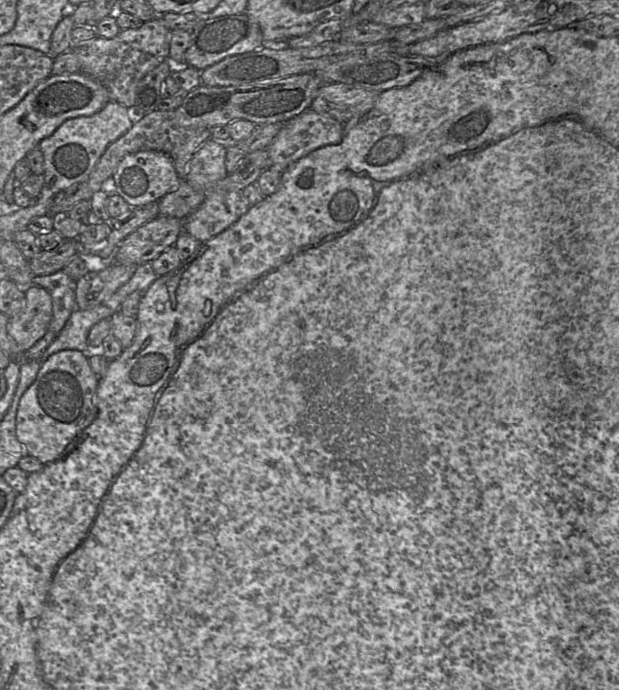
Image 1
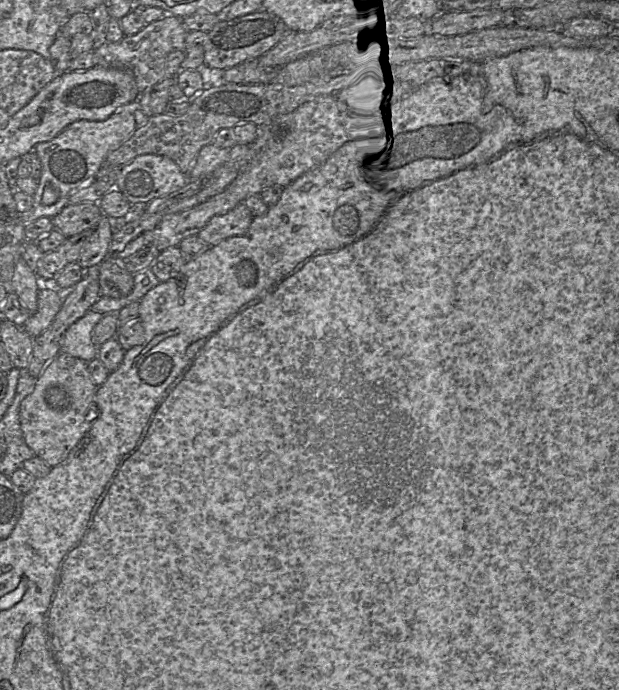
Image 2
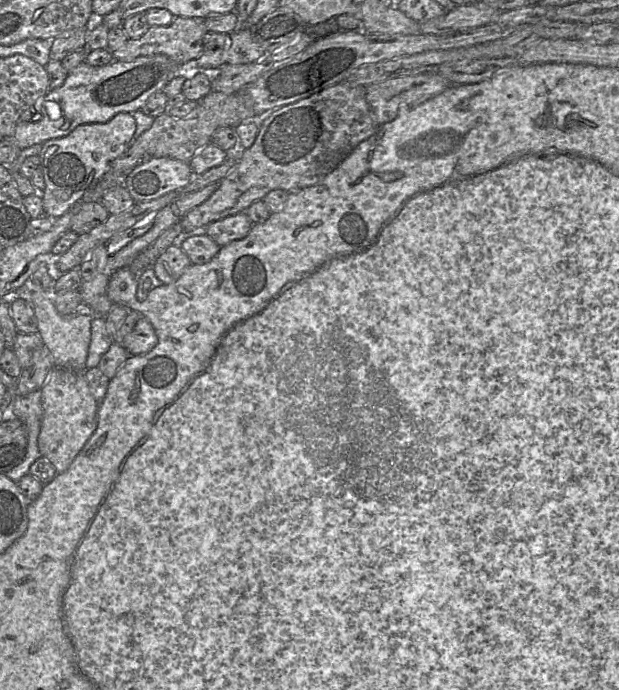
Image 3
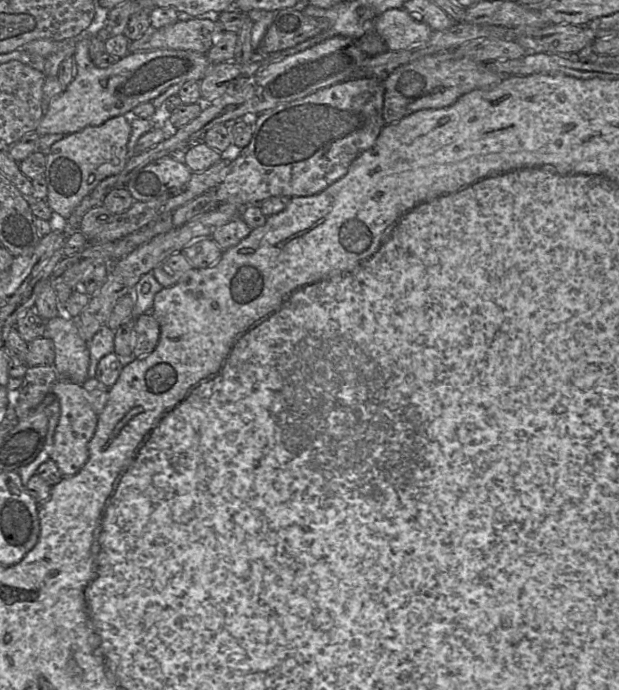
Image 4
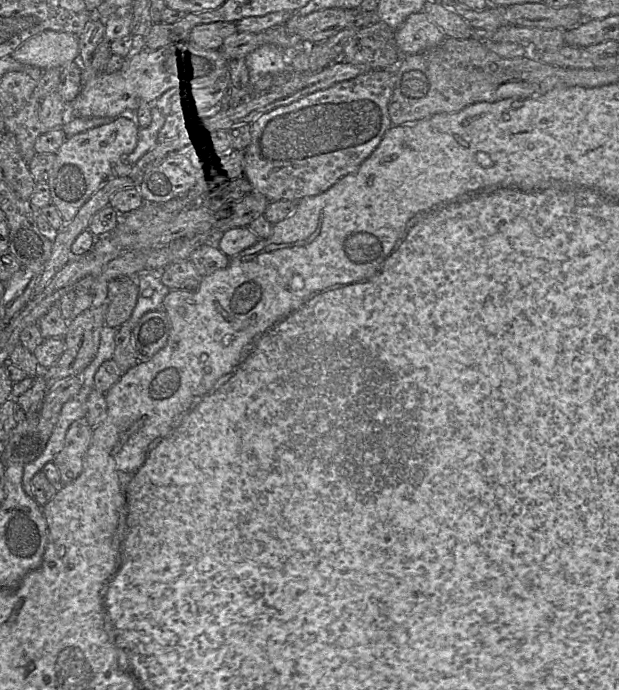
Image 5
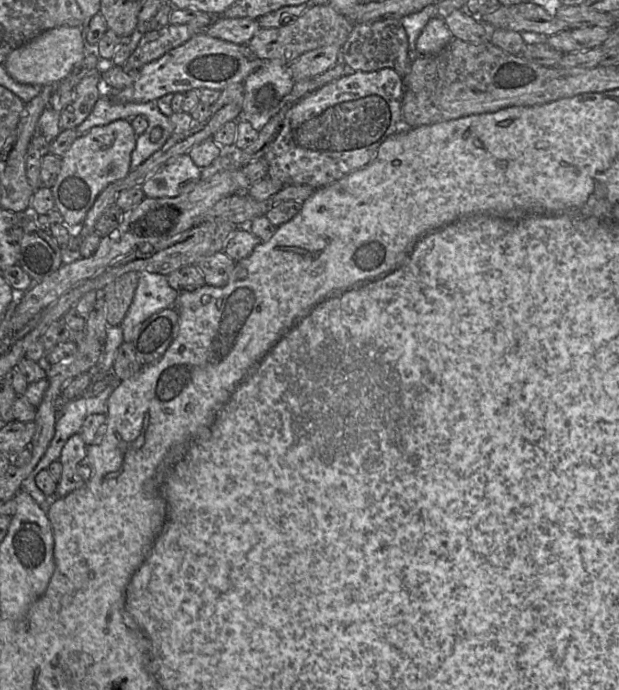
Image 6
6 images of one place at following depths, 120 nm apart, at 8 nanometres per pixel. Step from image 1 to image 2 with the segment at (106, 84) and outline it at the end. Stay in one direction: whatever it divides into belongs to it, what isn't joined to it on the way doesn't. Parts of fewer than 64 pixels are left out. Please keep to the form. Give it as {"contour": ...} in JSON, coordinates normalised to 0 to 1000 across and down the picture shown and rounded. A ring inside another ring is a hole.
{"contour":[[[268,22],[237,33],[223,48],[202,51],[191,61],[160,59],[152,71],[157,96],[213,104],[223,132],[233,132],[268,113],[284,113],[300,78],[300,43],[294,26]]]}

